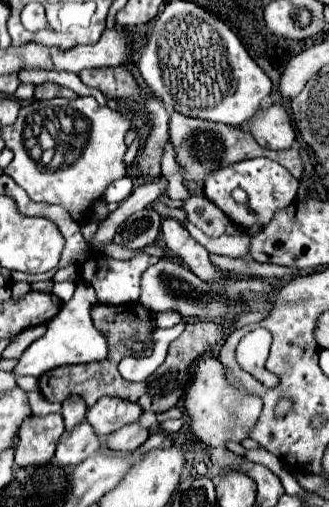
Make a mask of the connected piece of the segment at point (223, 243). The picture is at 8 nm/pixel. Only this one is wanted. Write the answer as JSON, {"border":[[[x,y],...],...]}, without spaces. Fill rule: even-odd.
{"border":[[[183,223],[189,233],[209,251],[209,253],[219,253],[219,255],[231,255],[231,257],[245,257],[245,239],[247,235],[237,235],[237,237],[229,237],[229,235],[221,235],[221,237],[207,237],[205,233],[201,233],[197,227]]]}

